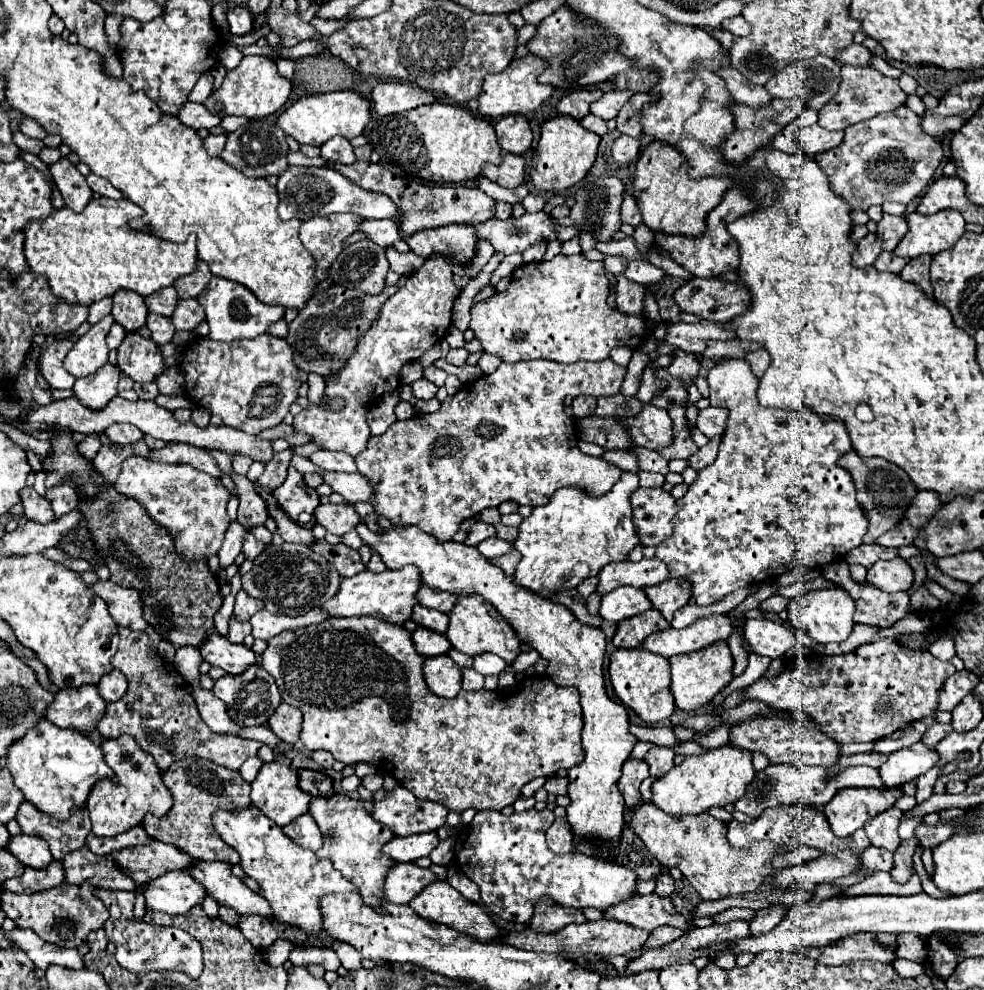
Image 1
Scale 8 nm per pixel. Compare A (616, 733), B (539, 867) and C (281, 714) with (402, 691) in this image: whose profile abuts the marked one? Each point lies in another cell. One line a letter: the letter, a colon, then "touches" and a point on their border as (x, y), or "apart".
A: touches (581, 714)
B: touches (489, 809)
C: touches (301, 717)

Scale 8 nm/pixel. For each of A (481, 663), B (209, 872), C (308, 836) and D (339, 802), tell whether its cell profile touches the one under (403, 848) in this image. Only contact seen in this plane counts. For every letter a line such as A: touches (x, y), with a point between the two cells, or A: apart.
A: apart
B: apart
C: apart
D: touches (386, 854)

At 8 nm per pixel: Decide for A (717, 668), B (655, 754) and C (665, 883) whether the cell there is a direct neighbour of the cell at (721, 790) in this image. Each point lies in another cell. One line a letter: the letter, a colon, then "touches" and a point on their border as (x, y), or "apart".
A: apart
B: touches (665, 773)
C: apart

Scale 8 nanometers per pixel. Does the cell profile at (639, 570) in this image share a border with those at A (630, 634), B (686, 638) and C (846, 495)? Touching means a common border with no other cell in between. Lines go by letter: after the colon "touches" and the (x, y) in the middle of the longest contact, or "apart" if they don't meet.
A: apart
B: apart
C: touches (664, 563)

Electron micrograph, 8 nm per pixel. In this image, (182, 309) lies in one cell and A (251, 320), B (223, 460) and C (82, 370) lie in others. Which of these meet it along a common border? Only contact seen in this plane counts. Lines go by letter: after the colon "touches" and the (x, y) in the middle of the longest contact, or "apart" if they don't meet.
A: touches (202, 308)
B: apart
C: apart

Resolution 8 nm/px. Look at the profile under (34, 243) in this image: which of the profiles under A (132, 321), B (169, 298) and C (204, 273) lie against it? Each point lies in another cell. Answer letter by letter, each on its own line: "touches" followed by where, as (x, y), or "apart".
A: touches (129, 290)
B: touches (159, 289)
C: touches (189, 273)

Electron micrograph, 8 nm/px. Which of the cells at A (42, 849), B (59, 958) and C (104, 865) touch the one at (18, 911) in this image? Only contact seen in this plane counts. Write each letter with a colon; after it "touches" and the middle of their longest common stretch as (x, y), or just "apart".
A: apart
B: touches (44, 939)
C: touches (79, 885)

